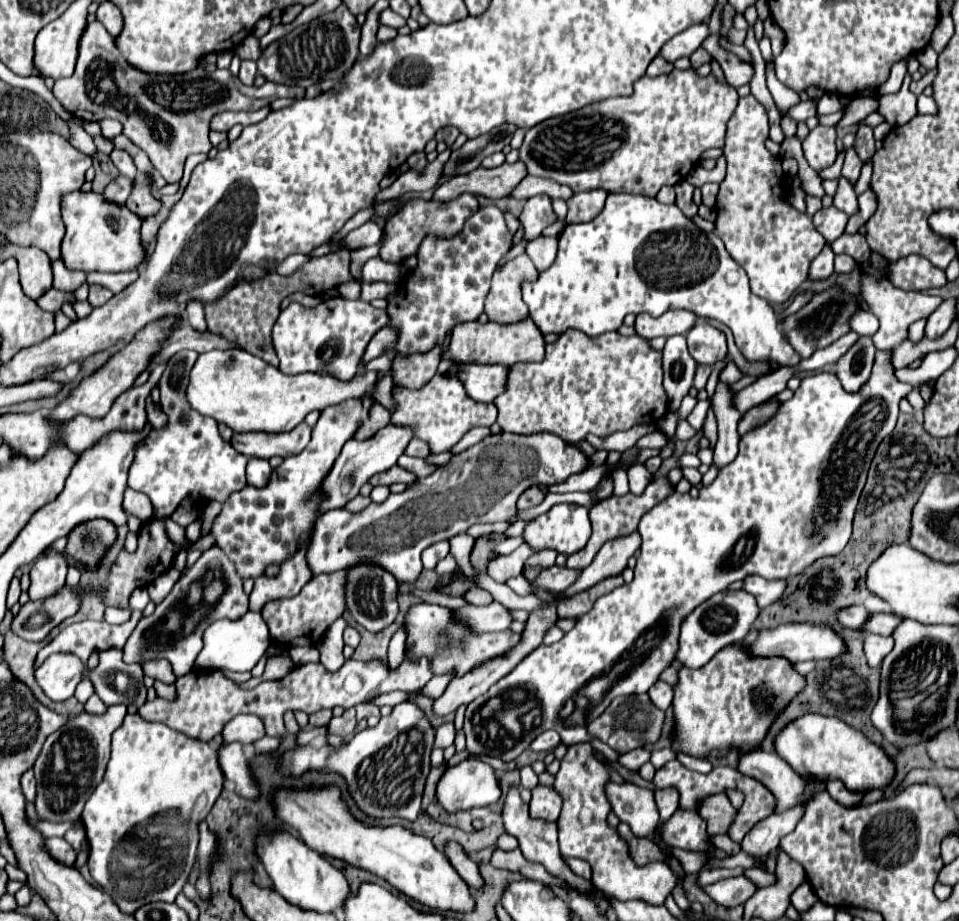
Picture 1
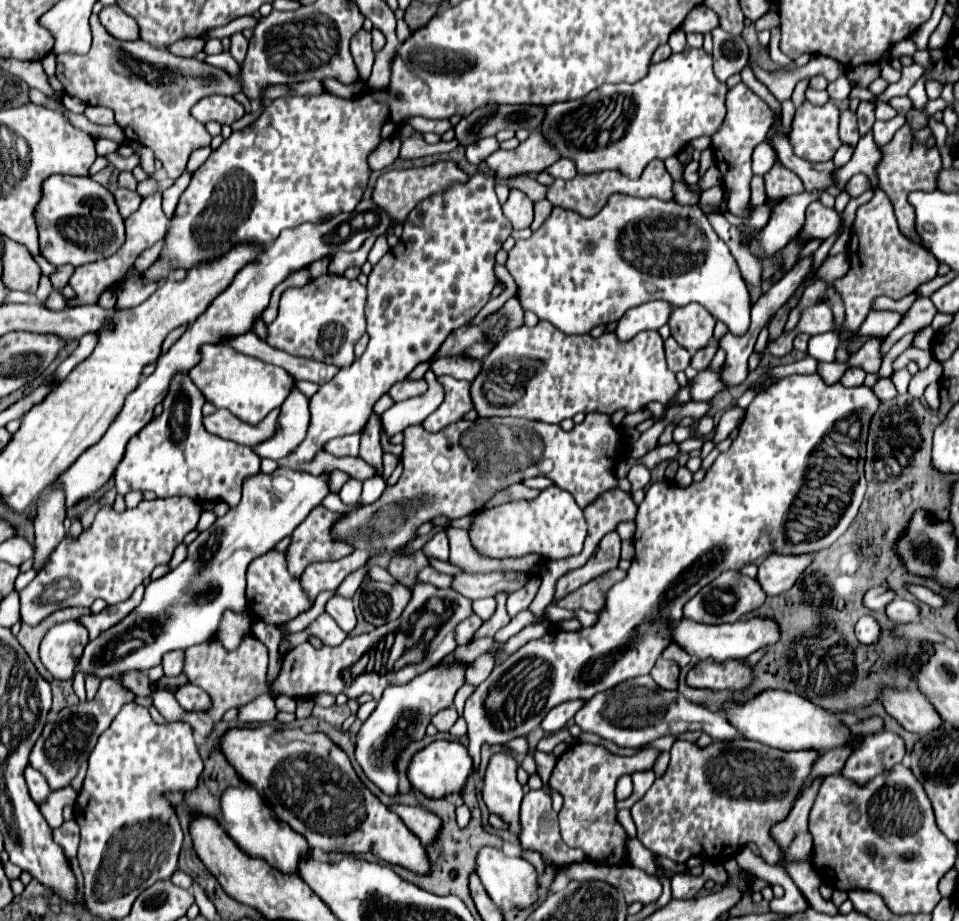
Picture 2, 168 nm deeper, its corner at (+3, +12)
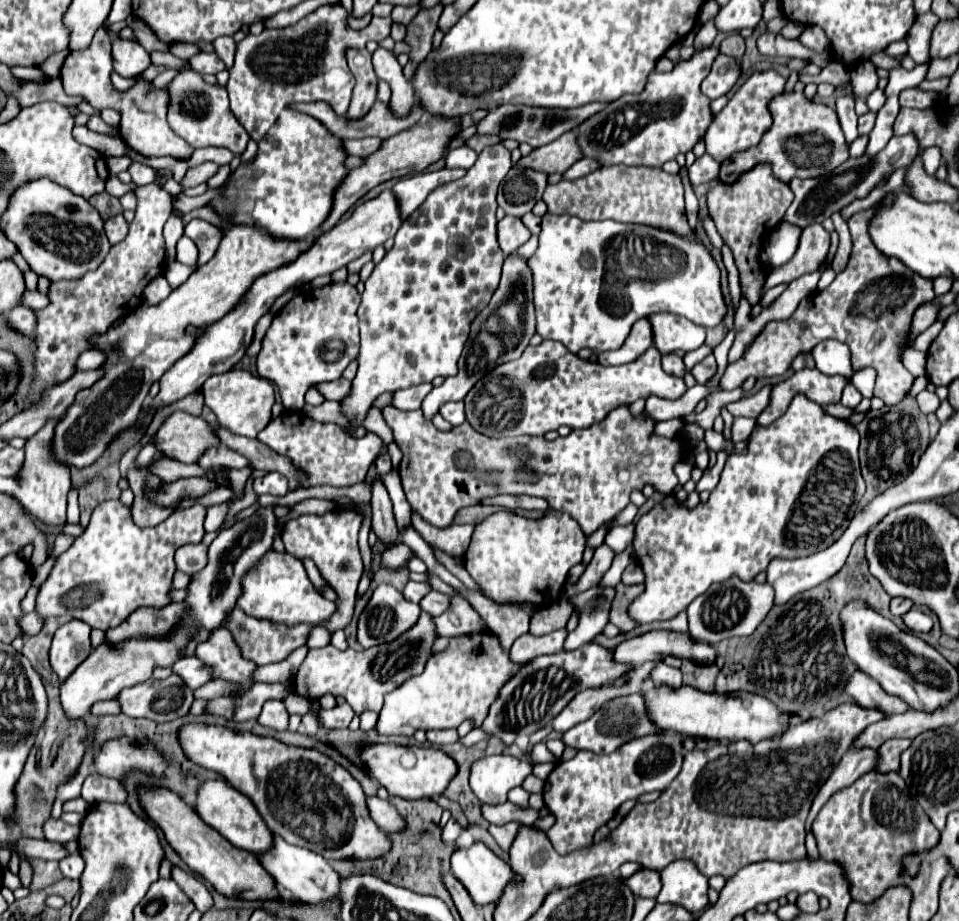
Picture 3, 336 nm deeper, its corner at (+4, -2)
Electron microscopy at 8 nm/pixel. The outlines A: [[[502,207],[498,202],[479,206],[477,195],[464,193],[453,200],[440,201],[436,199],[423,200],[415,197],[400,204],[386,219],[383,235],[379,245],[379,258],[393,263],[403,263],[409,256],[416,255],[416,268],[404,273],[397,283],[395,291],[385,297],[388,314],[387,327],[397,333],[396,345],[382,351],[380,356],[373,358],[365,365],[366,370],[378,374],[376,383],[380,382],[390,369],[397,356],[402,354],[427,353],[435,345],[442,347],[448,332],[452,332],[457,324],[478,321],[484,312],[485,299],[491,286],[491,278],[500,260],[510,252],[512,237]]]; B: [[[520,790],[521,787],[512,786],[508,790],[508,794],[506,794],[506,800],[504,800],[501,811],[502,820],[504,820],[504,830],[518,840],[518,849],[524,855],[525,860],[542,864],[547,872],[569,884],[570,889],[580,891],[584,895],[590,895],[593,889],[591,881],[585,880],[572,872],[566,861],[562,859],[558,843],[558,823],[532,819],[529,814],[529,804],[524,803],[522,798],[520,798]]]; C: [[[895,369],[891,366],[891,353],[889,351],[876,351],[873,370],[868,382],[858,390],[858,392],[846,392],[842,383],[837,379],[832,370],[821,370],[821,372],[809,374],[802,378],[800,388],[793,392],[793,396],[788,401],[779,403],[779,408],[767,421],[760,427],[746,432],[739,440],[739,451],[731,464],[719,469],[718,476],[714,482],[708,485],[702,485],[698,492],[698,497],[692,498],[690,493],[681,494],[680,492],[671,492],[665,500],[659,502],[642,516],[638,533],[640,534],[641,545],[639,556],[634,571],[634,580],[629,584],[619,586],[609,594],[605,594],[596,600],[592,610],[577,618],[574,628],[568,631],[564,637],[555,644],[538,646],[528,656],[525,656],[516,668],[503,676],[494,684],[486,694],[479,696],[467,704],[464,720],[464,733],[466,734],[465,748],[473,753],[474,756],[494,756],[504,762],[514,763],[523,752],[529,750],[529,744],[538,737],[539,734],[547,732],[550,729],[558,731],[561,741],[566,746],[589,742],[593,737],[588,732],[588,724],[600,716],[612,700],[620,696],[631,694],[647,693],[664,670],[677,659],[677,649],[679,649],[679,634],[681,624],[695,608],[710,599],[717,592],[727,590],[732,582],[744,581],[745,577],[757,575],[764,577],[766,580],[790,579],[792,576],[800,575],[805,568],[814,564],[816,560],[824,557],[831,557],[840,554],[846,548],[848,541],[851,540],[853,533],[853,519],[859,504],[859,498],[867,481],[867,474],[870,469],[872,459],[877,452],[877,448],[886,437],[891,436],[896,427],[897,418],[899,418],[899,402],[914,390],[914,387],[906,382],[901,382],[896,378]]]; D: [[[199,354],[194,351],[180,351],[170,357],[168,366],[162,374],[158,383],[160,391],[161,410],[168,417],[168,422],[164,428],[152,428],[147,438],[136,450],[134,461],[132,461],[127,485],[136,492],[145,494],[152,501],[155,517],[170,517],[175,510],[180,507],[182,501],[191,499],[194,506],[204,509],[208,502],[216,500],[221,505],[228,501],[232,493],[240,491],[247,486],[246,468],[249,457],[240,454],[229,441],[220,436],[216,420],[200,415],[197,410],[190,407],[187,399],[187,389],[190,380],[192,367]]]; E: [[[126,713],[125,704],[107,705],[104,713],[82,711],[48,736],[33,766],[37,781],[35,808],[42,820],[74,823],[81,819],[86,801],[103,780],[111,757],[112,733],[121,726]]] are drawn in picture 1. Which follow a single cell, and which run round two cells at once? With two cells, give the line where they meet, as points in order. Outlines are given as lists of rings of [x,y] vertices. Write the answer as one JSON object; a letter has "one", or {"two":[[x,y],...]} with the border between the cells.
{"A":{"two":[[479,206],[455,234],[447,237],[427,234],[420,241],[416,254]]},"B":"one","C":"one","D":"one","E":"one"}

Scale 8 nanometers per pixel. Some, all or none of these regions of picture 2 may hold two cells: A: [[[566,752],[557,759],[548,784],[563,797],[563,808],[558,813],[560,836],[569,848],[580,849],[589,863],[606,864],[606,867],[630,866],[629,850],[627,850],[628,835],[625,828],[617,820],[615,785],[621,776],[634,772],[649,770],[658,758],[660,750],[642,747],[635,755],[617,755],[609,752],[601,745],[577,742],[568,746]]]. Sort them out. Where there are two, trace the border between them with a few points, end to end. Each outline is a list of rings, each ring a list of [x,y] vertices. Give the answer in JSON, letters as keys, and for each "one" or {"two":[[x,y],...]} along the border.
{"A":"one"}

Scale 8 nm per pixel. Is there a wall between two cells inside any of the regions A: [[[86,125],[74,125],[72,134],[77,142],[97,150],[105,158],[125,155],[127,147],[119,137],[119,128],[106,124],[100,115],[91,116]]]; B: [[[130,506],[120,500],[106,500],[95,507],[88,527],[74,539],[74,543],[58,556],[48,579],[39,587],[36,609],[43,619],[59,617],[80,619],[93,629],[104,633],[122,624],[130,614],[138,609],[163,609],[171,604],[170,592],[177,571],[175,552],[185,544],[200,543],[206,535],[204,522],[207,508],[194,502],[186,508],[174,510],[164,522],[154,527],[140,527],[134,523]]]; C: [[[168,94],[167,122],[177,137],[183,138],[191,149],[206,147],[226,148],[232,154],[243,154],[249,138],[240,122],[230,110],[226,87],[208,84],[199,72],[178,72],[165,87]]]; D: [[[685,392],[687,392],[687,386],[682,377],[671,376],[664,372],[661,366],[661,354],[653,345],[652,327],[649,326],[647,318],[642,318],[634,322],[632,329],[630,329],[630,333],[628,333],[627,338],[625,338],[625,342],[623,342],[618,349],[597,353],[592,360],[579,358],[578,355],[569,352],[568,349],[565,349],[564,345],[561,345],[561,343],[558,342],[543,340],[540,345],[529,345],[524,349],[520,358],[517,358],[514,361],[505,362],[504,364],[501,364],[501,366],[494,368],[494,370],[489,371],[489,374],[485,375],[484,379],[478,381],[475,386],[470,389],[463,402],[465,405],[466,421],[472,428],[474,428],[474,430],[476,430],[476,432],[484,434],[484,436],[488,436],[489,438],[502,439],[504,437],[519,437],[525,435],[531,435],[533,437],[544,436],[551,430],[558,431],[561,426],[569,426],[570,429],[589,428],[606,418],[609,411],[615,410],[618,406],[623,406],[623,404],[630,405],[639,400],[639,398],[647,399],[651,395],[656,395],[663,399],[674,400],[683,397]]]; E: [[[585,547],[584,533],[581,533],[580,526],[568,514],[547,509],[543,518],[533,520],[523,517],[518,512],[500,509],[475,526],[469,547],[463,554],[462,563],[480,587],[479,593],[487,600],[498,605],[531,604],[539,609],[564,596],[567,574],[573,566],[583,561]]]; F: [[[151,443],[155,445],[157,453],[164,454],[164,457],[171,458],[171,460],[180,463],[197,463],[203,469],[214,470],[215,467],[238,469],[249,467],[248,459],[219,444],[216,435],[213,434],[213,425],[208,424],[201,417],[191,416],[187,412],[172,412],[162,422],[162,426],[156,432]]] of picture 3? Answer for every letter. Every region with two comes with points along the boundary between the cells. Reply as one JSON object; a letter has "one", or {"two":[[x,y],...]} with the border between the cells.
{"A":{"two":[[85,126],[94,131],[118,137]]},"B":"one","C":"one","D":{"two":[[653,345],[650,345],[635,360],[628,363],[602,365],[592,359]]},"E":"one","F":{"two":[[218,442],[216,445],[206,449],[196,459],[197,462]]}}

